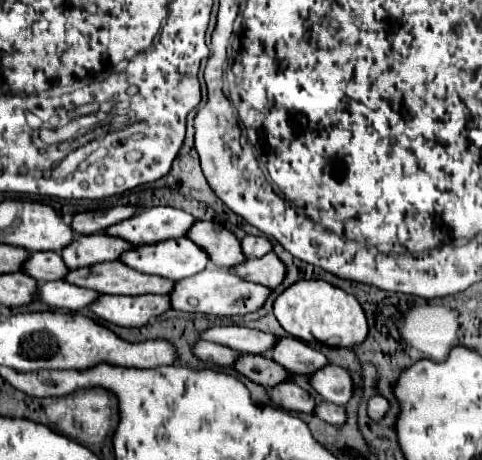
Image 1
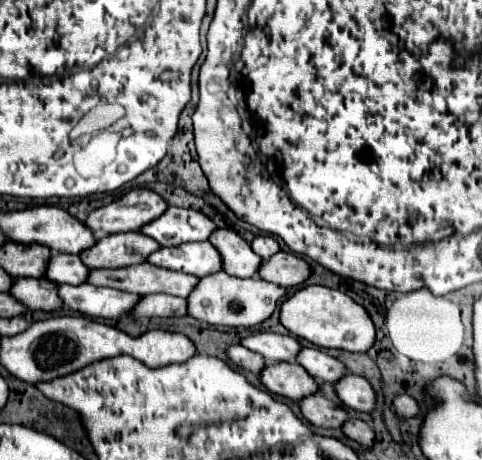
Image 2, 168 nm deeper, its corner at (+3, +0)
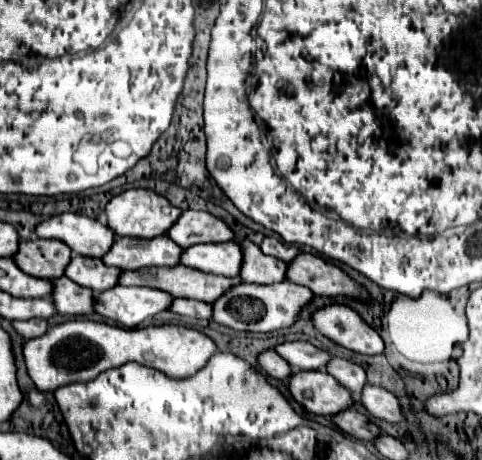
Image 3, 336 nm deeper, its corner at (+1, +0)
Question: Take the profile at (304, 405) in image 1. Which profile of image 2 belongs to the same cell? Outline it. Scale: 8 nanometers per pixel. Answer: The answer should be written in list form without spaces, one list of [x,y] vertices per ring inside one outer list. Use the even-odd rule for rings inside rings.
[[[314,394],[308,396],[306,400],[300,402],[302,414],[304,418],[320,428],[336,428],[340,430],[344,426],[344,422],[348,420],[348,412],[344,406],[324,398],[322,394]]]

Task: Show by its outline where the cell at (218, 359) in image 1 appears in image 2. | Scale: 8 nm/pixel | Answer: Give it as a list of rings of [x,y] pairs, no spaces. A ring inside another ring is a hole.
[[[240,344],[230,346],[230,348],[228,348],[228,356],[230,356],[230,360],[232,360],[234,364],[238,364],[240,368],[250,370],[250,372],[254,372],[254,374],[262,372],[264,366],[266,366],[266,362],[264,362],[264,358],[262,358],[260,354],[252,352],[252,350],[248,350],[248,348],[240,346]]]

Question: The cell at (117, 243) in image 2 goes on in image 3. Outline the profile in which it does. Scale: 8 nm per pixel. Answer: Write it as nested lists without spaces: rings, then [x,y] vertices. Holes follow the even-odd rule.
[[[164,234],[144,240],[134,236],[122,236],[112,244],[106,256],[102,256],[102,262],[120,270],[138,270],[146,266],[174,266],[178,264],[180,252],[182,248]]]

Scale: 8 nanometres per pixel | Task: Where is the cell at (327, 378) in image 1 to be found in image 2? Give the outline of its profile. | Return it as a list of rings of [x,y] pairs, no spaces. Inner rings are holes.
[[[348,374],[344,376],[336,386],[336,394],[338,398],[352,410],[358,410],[358,412],[374,412],[376,408],[376,394],[370,386],[370,382],[362,376],[354,376],[354,374]]]

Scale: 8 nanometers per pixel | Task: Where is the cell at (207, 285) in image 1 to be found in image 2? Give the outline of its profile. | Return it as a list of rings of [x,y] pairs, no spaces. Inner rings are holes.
[[[216,272],[200,280],[200,284],[188,296],[188,314],[196,320],[214,324],[214,326],[230,326],[230,328],[250,328],[264,320],[268,320],[278,302],[286,296],[286,288],[278,284],[270,284],[262,278],[236,278],[226,272]]]

